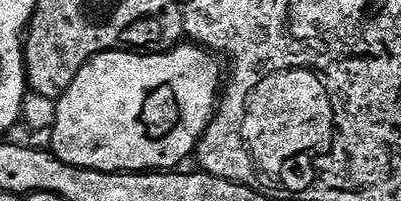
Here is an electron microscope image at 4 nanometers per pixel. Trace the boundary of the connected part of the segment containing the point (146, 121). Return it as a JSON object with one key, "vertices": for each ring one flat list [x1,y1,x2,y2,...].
{"vertices":[[178,43,164,51,98,53,75,75,64,95,56,98,51,152,68,165,104,173,176,170,180,161,194,156,197,144,217,111,222,89,222,62,199,45]]}

